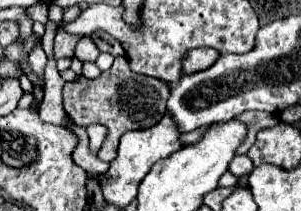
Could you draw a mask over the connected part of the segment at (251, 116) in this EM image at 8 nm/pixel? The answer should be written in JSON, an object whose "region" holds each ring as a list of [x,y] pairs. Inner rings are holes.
{"region":[[[245,111],[245,113],[241,113],[237,119],[241,119],[241,121],[247,125],[247,137],[245,137],[245,141],[239,145],[237,155],[243,155],[243,153],[249,151],[249,147],[255,143],[257,131],[267,129],[267,127],[273,127],[273,125],[279,123],[277,115],[269,115],[269,113],[263,113],[263,111]]]}

